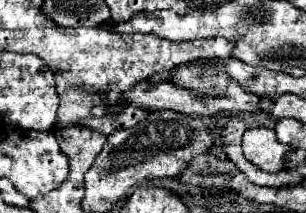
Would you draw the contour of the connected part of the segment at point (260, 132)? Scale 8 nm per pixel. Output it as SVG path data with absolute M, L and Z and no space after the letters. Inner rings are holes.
M248 128L242 136L242 152L248 162L258 166L262 172L280 172L282 158L290 146L282 146L274 138L270 128Z

